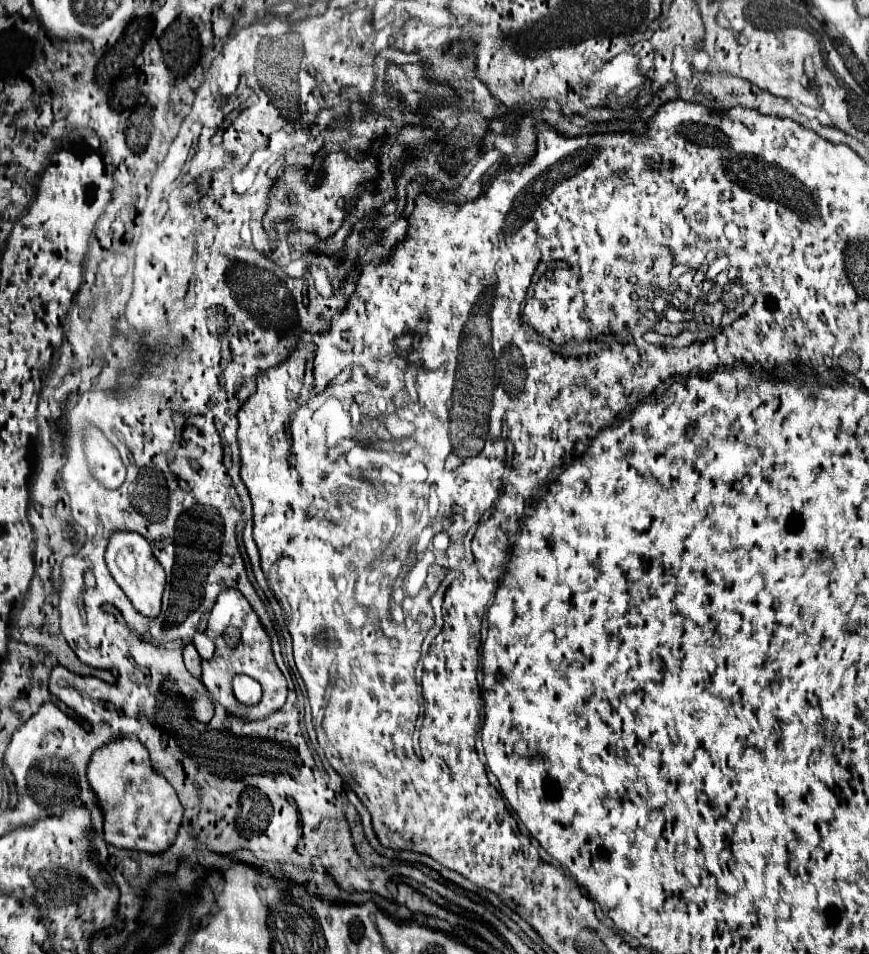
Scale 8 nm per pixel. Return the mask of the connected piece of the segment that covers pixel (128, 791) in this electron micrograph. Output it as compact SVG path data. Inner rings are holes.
M124 733L94 751L88 765L88 781L104 811L104 839L118 849L160 853L166 851L178 833L182 805L172 785L154 773L146 747L136 735Z

